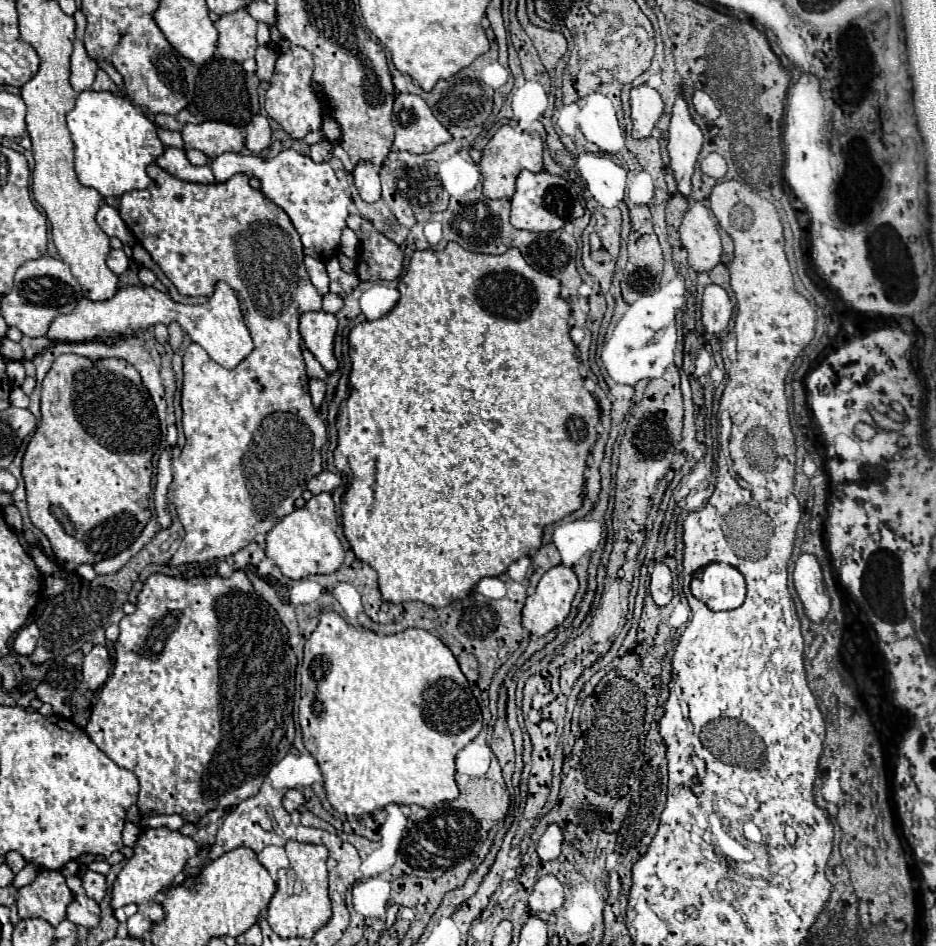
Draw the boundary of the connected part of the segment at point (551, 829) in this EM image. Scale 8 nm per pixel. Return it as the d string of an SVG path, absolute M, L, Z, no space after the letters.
M549 825L547 831L543 833L543 837L537 843L537 855L539 859L545 861L553 861L559 857L561 853L561 843L563 843L563 835L561 835L561 827L559 825Z

